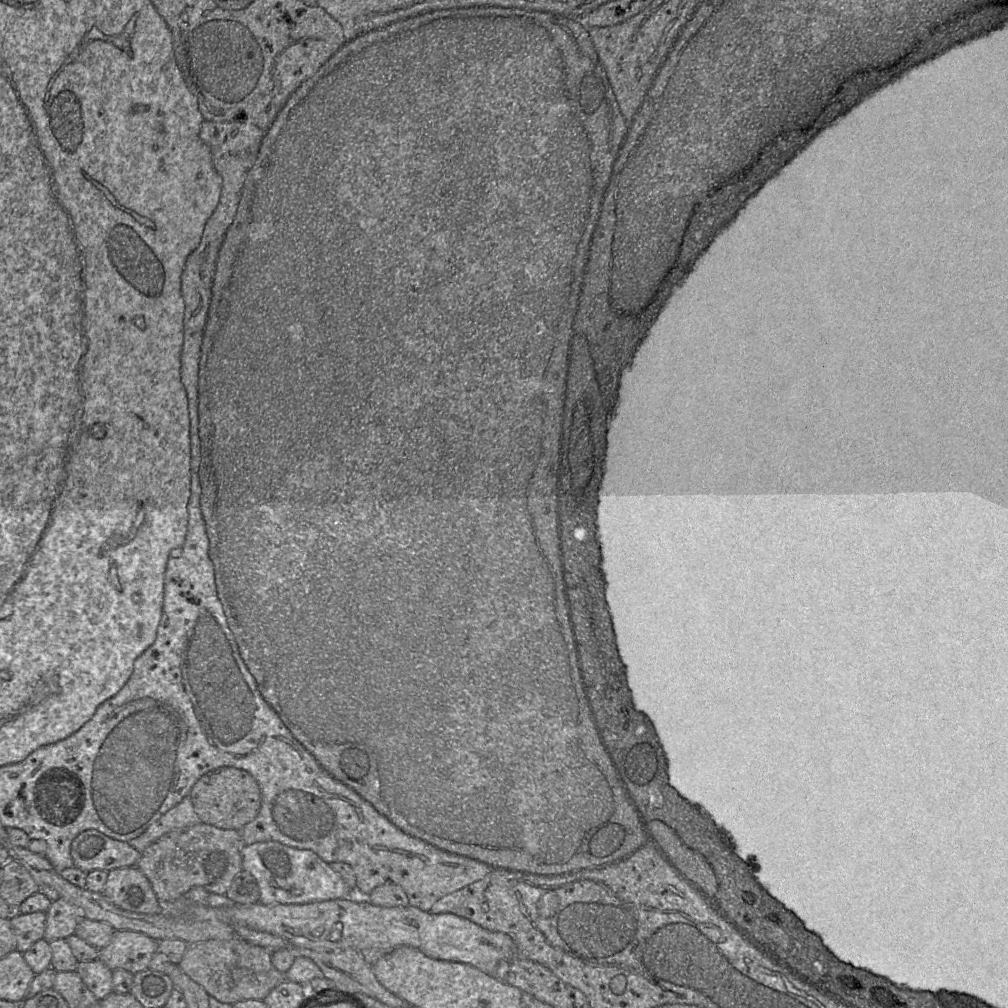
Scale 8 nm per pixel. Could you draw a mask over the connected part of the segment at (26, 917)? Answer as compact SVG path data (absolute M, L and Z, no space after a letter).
M12 913L10 924L15 937L15 950L24 953L32 944L44 939L46 913Z

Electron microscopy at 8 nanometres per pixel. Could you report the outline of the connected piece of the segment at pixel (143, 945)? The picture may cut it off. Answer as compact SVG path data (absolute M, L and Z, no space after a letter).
M131 930L114 931L110 942L99 950L98 959L111 970L121 969L135 974L149 968L153 955L158 951L158 941Z

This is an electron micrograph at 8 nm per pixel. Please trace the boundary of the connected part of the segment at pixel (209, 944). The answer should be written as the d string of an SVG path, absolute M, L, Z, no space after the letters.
M243 939L230 941L209 940L188 944L179 968L201 985L207 994L221 1003L235 1004L245 1000L264 1000L278 985L286 980L271 962L267 949Z

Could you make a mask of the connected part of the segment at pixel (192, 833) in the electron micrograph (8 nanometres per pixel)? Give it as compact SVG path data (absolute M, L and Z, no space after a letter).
M200 823L162 836L141 853L136 867L147 877L160 903L172 903L196 887L202 887L210 893L225 895L234 878L243 870L242 847L240 830L220 829Z

